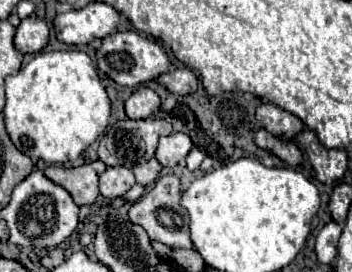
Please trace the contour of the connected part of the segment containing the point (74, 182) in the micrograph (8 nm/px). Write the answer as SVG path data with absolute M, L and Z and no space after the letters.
M98 159L82 167L60 167L50 165L44 169L44 175L54 183L62 185L74 199L76 205L94 205L98 193L98 177L106 171L106 165Z

